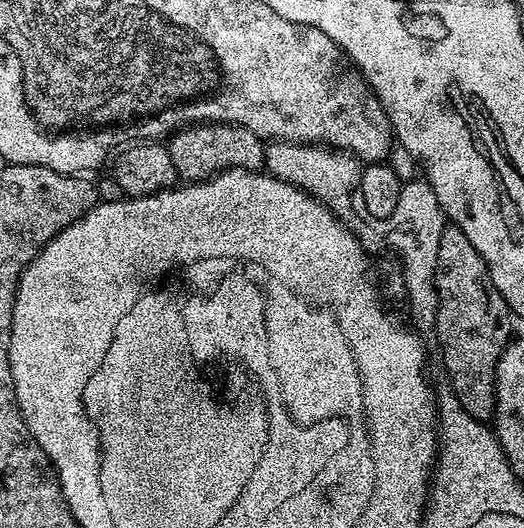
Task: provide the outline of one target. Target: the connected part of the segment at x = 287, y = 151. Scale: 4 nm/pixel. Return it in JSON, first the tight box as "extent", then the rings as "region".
{"extent":[264,140,367,224],"region":[[[273,140],[265,148],[264,169],[279,180],[294,182],[300,190],[306,190],[346,224],[353,224],[357,214],[367,215],[367,204],[363,204],[361,191],[362,167],[352,153],[320,144]]]}

